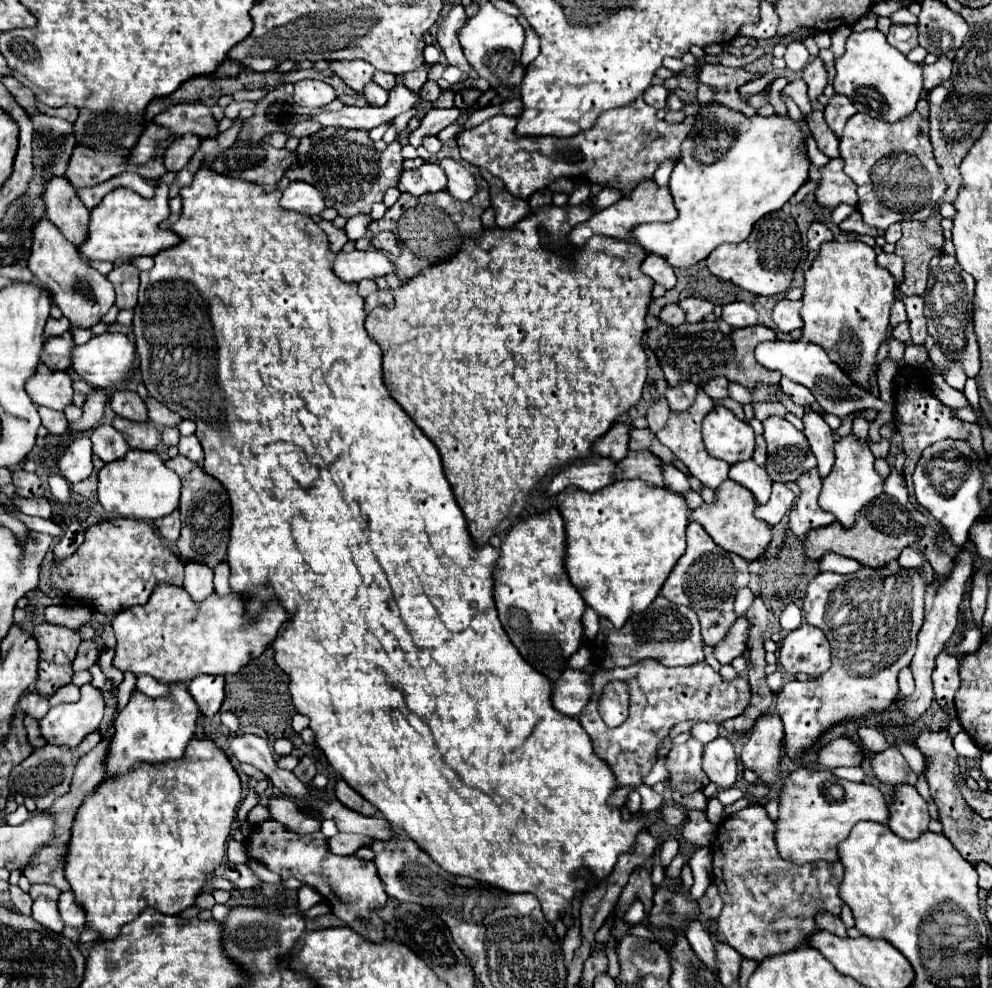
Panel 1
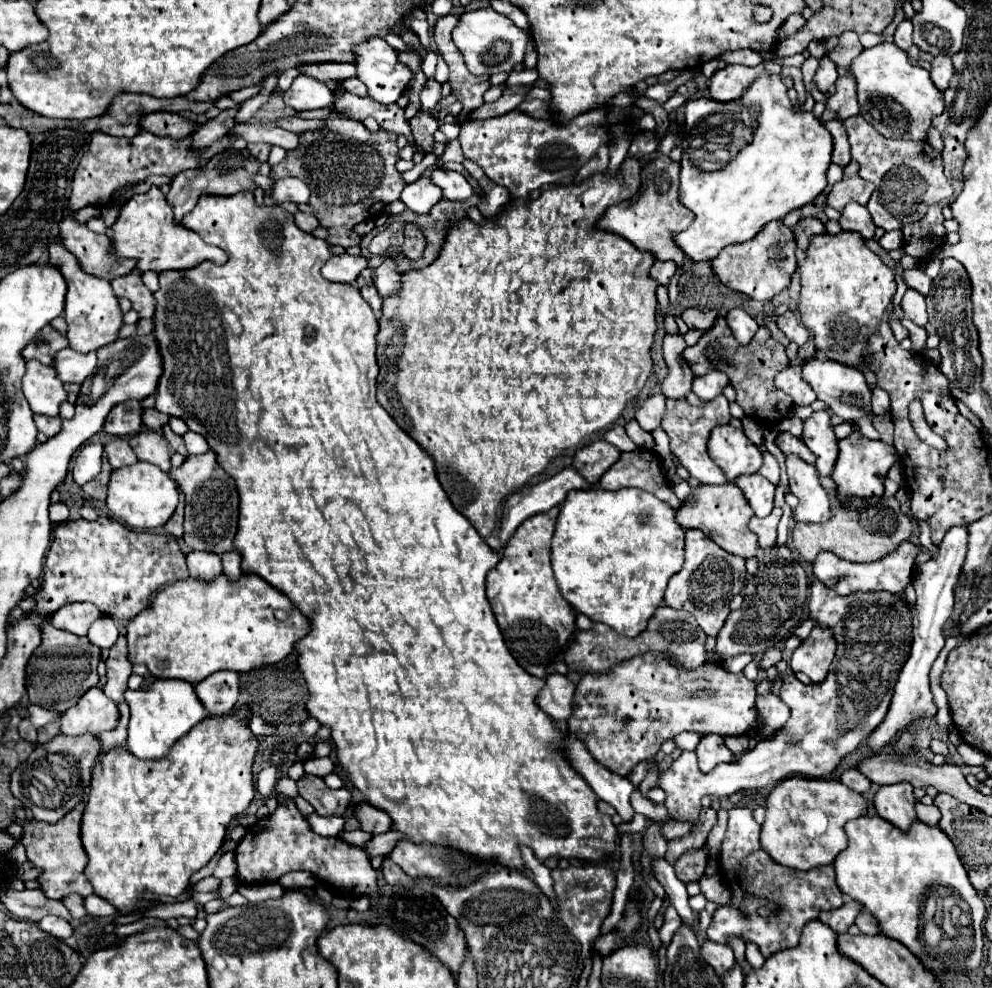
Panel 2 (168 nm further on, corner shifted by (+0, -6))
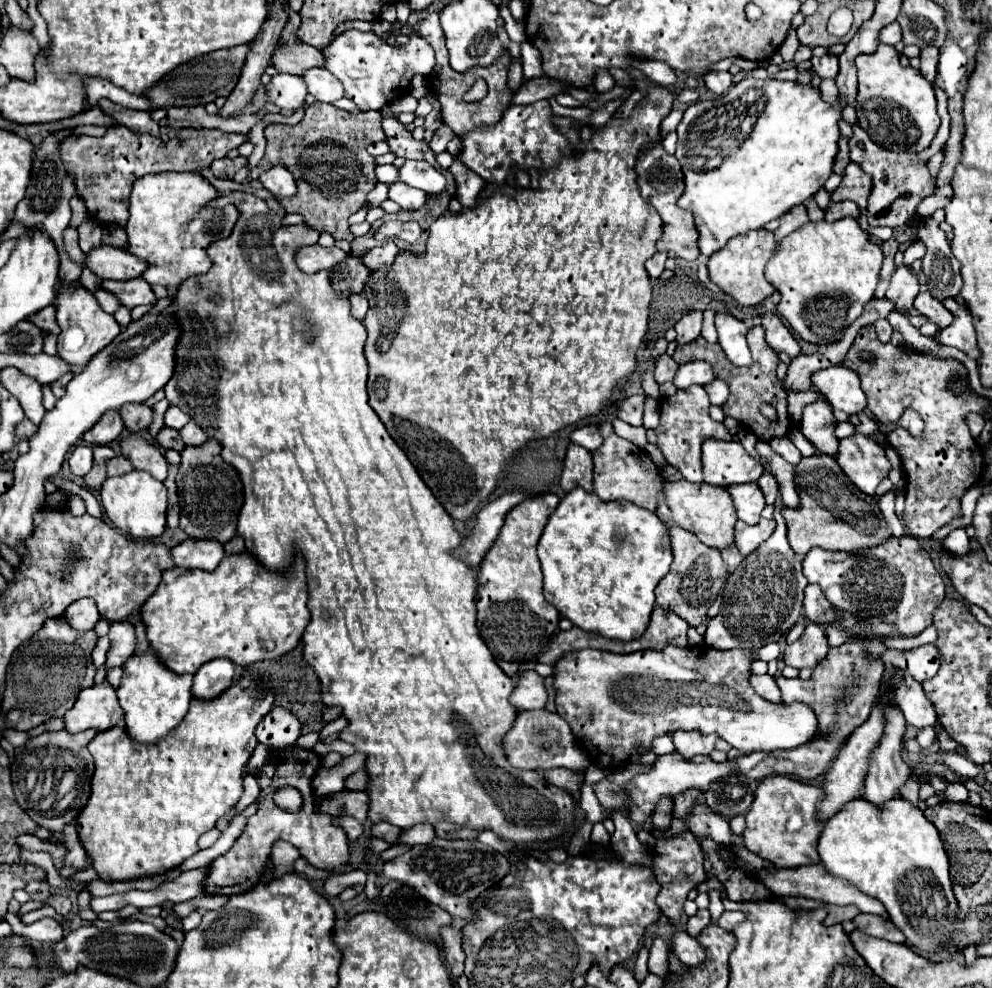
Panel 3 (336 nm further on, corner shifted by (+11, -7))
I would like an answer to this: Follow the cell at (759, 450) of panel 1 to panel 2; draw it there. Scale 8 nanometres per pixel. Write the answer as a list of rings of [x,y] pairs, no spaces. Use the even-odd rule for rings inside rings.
[[[765,453],[765,463],[759,469],[759,473],[763,477],[767,477],[773,485],[779,485],[779,465],[777,465],[777,461],[775,461],[775,457],[771,453]]]

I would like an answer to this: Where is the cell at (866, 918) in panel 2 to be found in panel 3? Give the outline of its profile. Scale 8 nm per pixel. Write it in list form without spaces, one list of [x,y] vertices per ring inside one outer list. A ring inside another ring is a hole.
[[[858,914],[854,920],[854,926],[864,932],[864,934],[870,934],[874,938],[884,938],[888,942],[898,942],[902,944],[904,942],[904,934],[886,918],[882,916],[874,916],[874,914]]]

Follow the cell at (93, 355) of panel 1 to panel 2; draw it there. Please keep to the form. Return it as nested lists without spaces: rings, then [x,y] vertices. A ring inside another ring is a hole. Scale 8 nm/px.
[[[61,349],[53,357],[53,367],[63,383],[83,383],[97,367],[95,353],[77,353],[73,349]]]

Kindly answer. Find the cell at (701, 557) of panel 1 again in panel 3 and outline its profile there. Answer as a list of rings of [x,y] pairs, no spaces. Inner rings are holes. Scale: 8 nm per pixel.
[[[670,528],[670,540],[672,540],[674,562],[672,562],[670,572],[656,586],[656,604],[660,608],[666,608],[678,614],[690,626],[696,628],[706,620],[706,612],[710,604],[716,600],[716,596],[722,592],[728,572],[724,568],[720,550],[708,548],[692,532],[682,530],[682,528]]]

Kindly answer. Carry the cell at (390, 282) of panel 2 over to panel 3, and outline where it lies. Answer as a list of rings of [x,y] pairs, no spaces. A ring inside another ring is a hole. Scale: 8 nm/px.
[[[388,240],[388,244],[376,246],[370,252],[366,252],[362,256],[362,262],[372,272],[372,270],[380,270],[380,268],[390,268],[394,264],[396,256],[398,256],[398,248],[392,240]]]

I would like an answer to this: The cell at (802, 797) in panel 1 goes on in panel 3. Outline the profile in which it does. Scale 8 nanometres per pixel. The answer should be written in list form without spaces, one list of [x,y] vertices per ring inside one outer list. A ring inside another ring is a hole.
[[[768,776],[760,782],[754,794],[754,802],[746,812],[746,830],[744,842],[746,848],[760,858],[772,862],[778,868],[800,868],[806,864],[818,864],[820,856],[816,852],[816,844],[822,832],[820,818],[818,818],[818,802],[822,802],[824,790],[812,784],[804,784],[786,776]],[[792,810],[802,810],[804,814],[804,828],[800,832],[788,834],[786,822]]]

